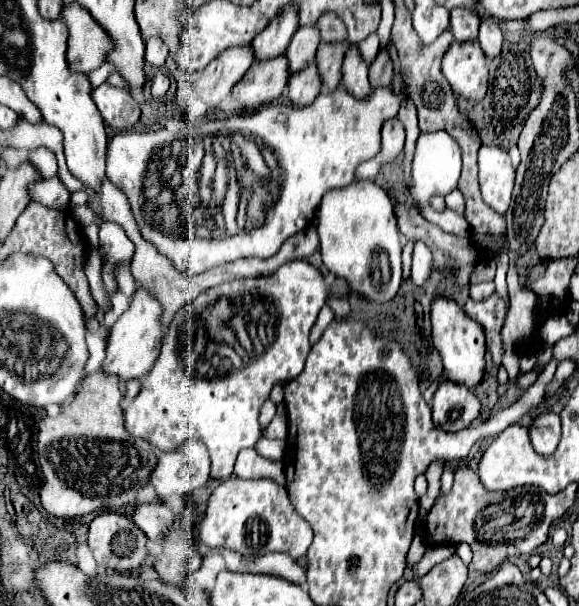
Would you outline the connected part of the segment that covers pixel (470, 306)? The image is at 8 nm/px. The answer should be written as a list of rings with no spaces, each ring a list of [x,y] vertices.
[[[493,294],[483,302],[473,302],[467,300],[465,304],[465,314],[473,320],[477,320],[485,328],[487,336],[487,350],[493,354],[493,364],[501,364],[501,326],[505,320],[505,302]]]

